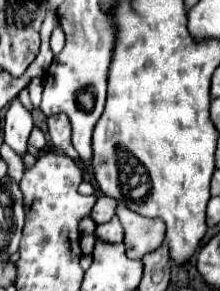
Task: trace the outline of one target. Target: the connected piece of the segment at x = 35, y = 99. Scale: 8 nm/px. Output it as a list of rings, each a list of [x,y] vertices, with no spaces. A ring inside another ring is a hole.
[[[36,77],[29,85],[30,101],[34,108],[38,108],[41,103],[43,89],[44,79],[41,77]]]

